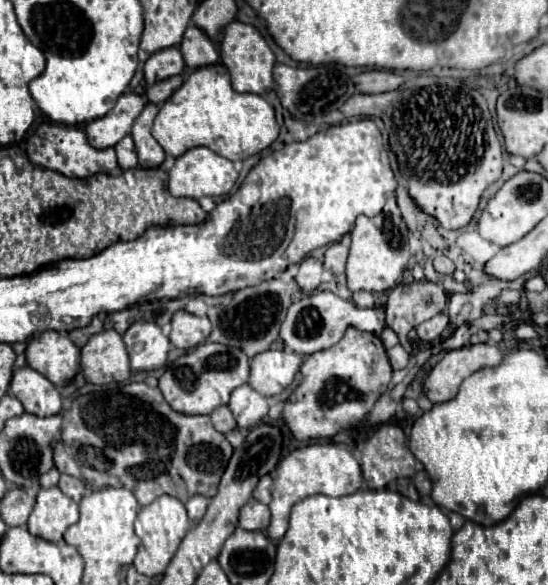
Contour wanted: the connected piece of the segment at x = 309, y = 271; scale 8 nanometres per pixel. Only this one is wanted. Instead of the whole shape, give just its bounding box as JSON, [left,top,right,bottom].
[295,257,323,293]

